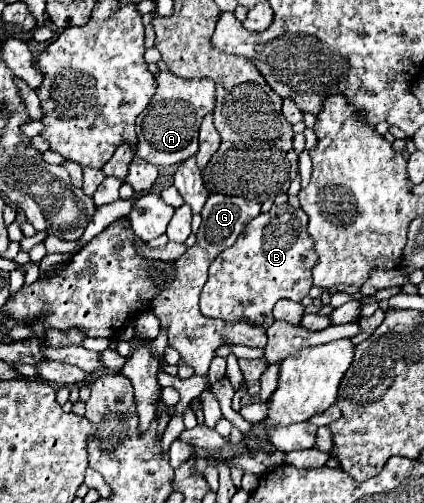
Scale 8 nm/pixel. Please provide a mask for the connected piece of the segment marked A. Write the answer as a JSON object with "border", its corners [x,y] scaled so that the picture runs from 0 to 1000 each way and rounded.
{"border":[[[401,143],[368,147],[368,187],[354,211],[321,235],[325,298],[321,310],[368,326],[406,330],[467,302],[467,254],[476,235],[505,219],[505,163],[481,159],[434,159]]]}

